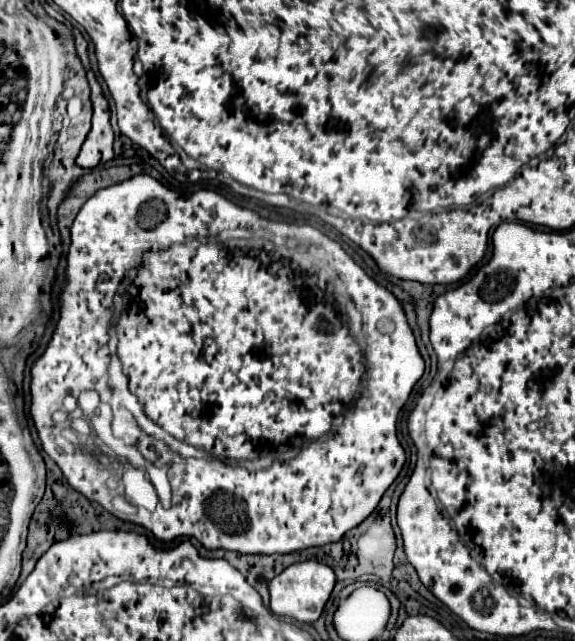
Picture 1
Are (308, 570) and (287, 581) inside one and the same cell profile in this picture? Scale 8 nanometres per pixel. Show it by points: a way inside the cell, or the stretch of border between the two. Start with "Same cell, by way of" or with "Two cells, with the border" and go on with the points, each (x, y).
Same cell, by way of (297, 577)

